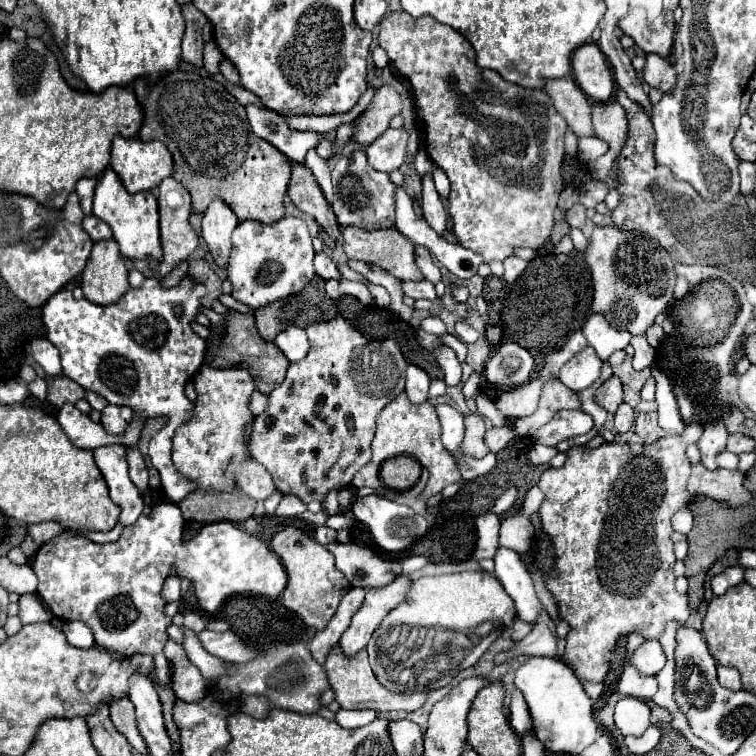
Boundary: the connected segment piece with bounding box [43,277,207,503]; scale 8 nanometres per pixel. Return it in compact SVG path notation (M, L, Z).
M149 277L143 283L143 287L129 289L117 305L101 307L87 299L77 301L71 295L71 291L61 289L47 301L49 305L45 303L45 307L43 307L43 323L47 327L47 339L59 349L63 373L67 377L77 381L83 389L99 393L111 405L129 407L133 413L137 413L141 417L143 423L149 419L155 419L155 417L167 419L163 429L149 441L149 457L161 475L161 485L163 485L165 495L175 503L183 501L195 489L193 483L189 483L183 475L177 475L177 469L171 463L171 439L173 439L173 431L191 413L191 401L183 393L185 381L191 379L199 371L199 367L203 365L203 359L205 359L205 339L197 337L189 327L189 323L199 313L199 307L201 307L199 299L205 293L207 293L205 285L193 283L189 277L185 277L181 281L181 285L173 287L173 289L163 289L163 287L159 287L159 279Z

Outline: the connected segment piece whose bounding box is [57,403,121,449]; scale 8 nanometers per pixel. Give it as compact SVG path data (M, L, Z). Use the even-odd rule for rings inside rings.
M65 403L57 411L57 421L67 439L79 449L97 449L121 441L119 437L109 435L101 423L91 421L89 415L81 413L73 403Z

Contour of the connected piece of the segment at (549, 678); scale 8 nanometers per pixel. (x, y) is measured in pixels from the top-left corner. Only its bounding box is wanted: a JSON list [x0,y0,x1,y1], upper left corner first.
[515,657,597,755]

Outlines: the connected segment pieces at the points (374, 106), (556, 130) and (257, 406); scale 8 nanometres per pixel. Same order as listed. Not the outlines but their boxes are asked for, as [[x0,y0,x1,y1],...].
[[355,85,403,143],[379,11,567,263],[251,391,267,415]]

